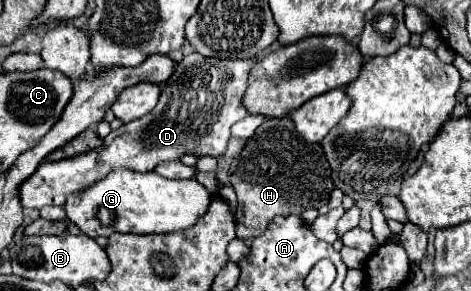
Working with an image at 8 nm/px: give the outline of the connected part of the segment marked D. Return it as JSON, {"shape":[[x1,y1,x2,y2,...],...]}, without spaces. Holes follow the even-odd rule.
{"shape":[[197,52,187,54,175,66,173,76,161,86,161,98,153,112,149,112,143,120,135,120,113,130,105,138,103,146,93,152,83,152,81,156,65,158,61,162,41,162,39,168,19,186,21,206,63,206,71,192,91,186,115,168,147,172,153,170,161,160,179,160,183,154,221,156,231,136,229,128,247,116,241,98,247,90,247,78,255,62,255,58,217,60,205,58],[141,126,147,126,147,130]]}

